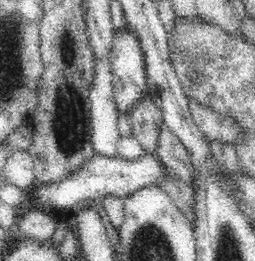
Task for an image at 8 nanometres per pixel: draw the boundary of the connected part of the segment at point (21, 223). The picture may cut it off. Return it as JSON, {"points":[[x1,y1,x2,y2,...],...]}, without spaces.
{"points":[[35,207,17,220,19,238,43,244,52,239,56,226,53,216,42,207]]}

